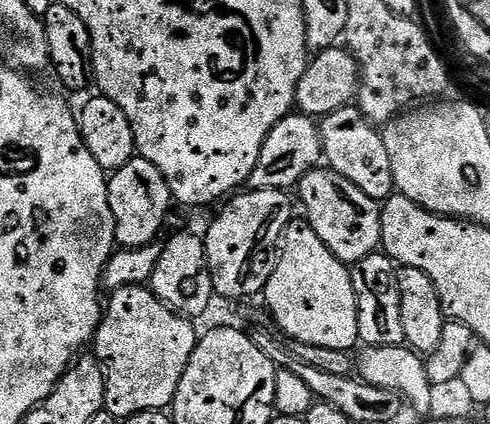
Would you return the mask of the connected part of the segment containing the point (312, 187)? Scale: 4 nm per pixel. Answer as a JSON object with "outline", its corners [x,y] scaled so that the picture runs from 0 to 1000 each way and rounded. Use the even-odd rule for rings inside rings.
{"outline":[[[645,394],[629,403],[610,427],[606,458],[618,481],[622,519],[647,545],[647,564],[688,601],[688,611],[710,630],[722,630],[737,611],[776,585],[782,547],[778,517],[782,495],[776,476],[753,469],[745,450],[735,450],[722,432],[712,432],[688,403],[665,394]]]}

